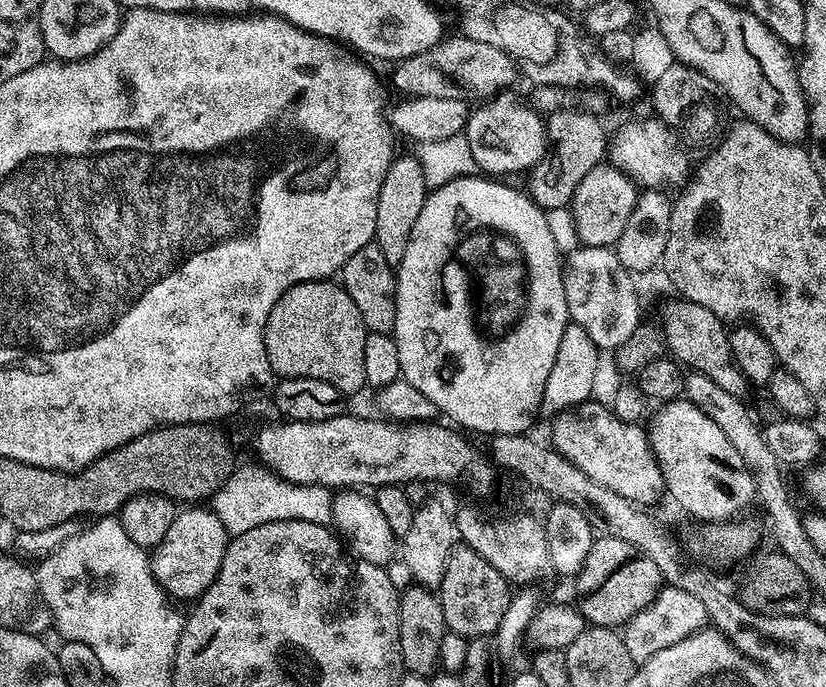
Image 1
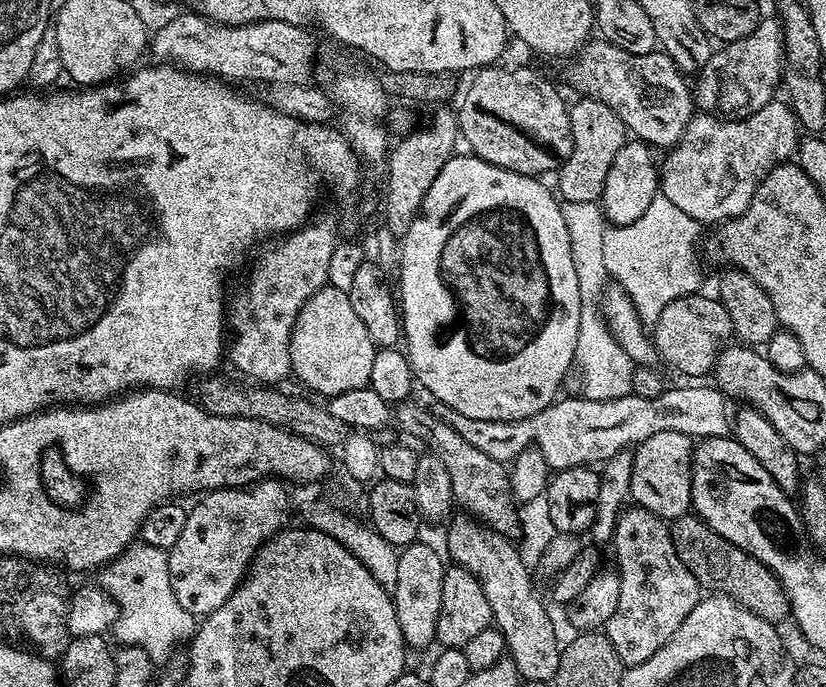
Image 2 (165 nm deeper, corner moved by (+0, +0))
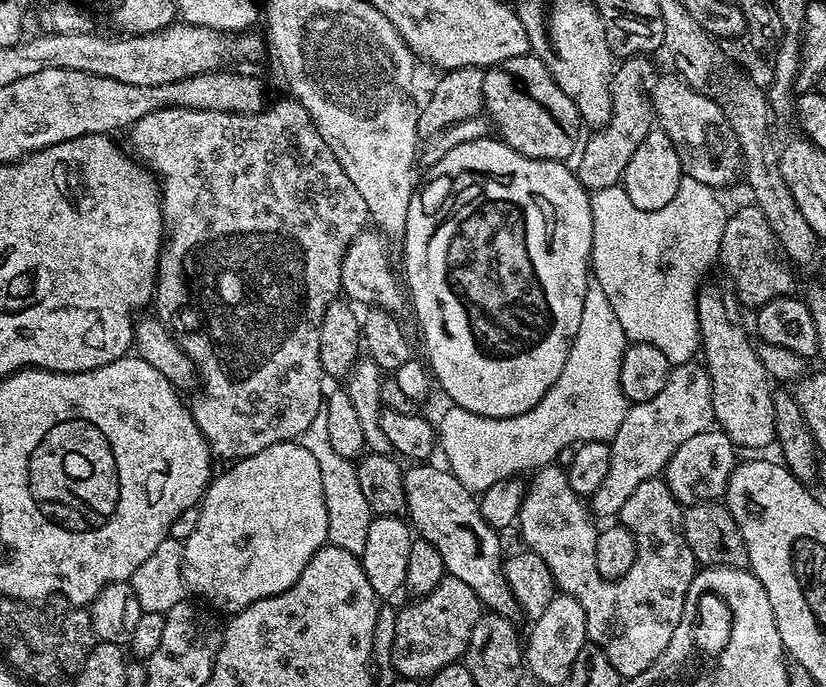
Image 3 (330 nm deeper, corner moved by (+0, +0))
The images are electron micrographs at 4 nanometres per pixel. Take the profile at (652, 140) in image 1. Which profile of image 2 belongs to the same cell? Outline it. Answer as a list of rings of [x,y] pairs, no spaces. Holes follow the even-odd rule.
[[[773,99],[762,110],[749,111],[746,116],[745,120],[723,124],[712,114],[693,115],[682,139],[667,149],[668,157],[659,165],[659,191],[700,226],[719,226],[742,215],[764,175],[797,155],[802,129],[796,123],[796,113],[783,99]]]

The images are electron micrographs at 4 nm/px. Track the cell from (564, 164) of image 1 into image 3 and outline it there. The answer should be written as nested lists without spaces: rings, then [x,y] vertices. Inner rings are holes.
[[[634,56],[623,61],[624,64],[615,69],[612,74],[612,113],[606,127],[591,133],[592,137],[585,139],[582,151],[579,153],[580,165],[575,165],[576,177],[586,189],[596,192],[604,187],[614,187],[621,183],[626,162],[630,162],[634,150],[642,146],[642,138],[654,128],[654,113],[649,89],[644,88],[644,79],[652,72],[651,59],[644,56]]]

